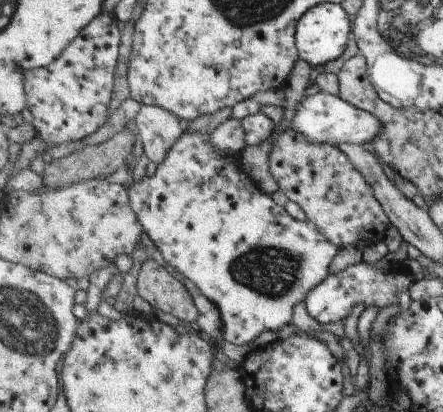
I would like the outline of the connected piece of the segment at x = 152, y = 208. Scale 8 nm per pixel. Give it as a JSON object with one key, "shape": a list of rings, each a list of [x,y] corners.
{"shape":[[[185,130],[177,143],[167,152],[166,158],[158,164],[158,170],[153,175],[145,175],[134,184],[129,182],[126,186],[130,195],[131,207],[138,214],[145,233],[155,243],[157,249],[161,249],[167,263],[185,275],[187,279],[193,281],[203,291],[203,295],[209,297],[219,307],[224,323],[223,339],[230,344],[244,346],[255,341],[263,331],[277,330],[279,327],[291,323],[295,305],[301,303],[301,301],[305,302],[309,293],[327,279],[327,276],[331,274],[331,264],[334,263],[335,256],[341,250],[336,245],[333,245],[316,225],[309,221],[299,221],[291,217],[286,206],[277,205],[273,201],[273,197],[265,193],[257,185],[256,181],[251,179],[249,174],[237,163],[239,157],[241,157],[240,154],[230,156],[217,149],[217,146],[212,142],[211,133],[204,134],[203,132],[187,132]]]}

